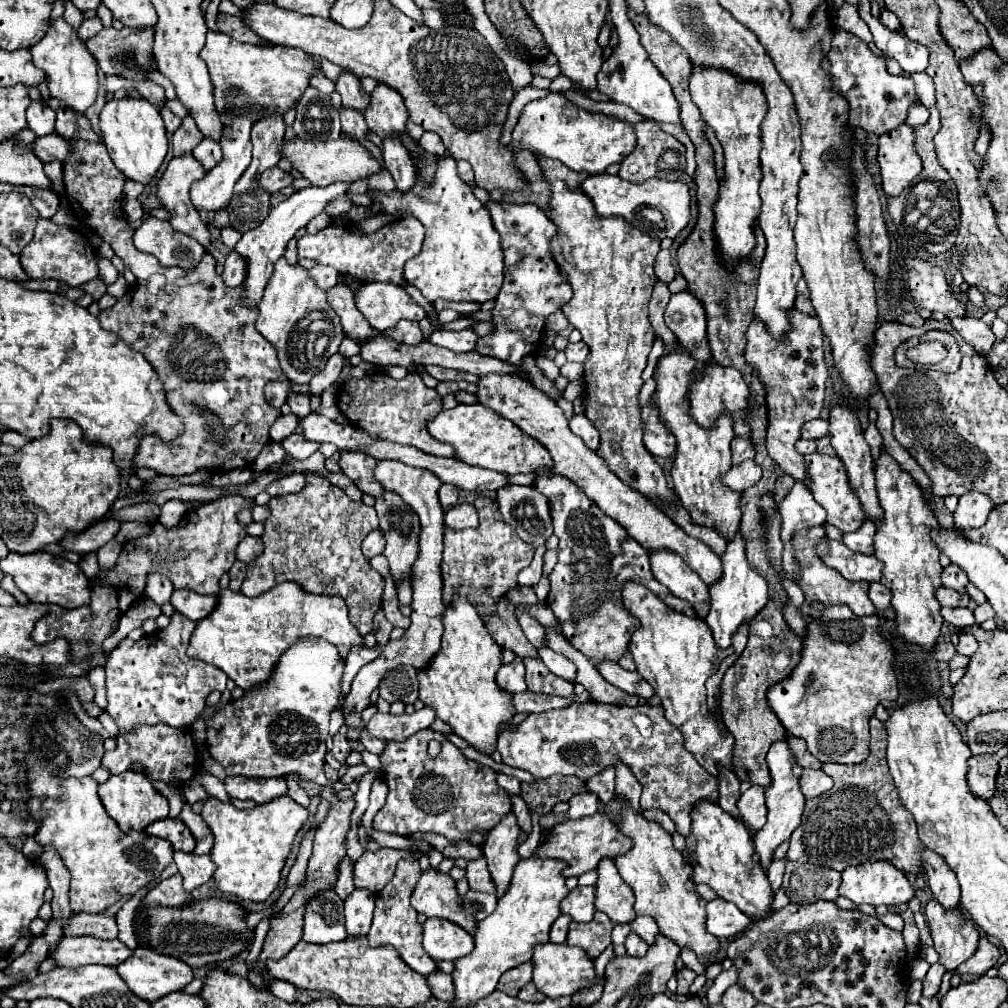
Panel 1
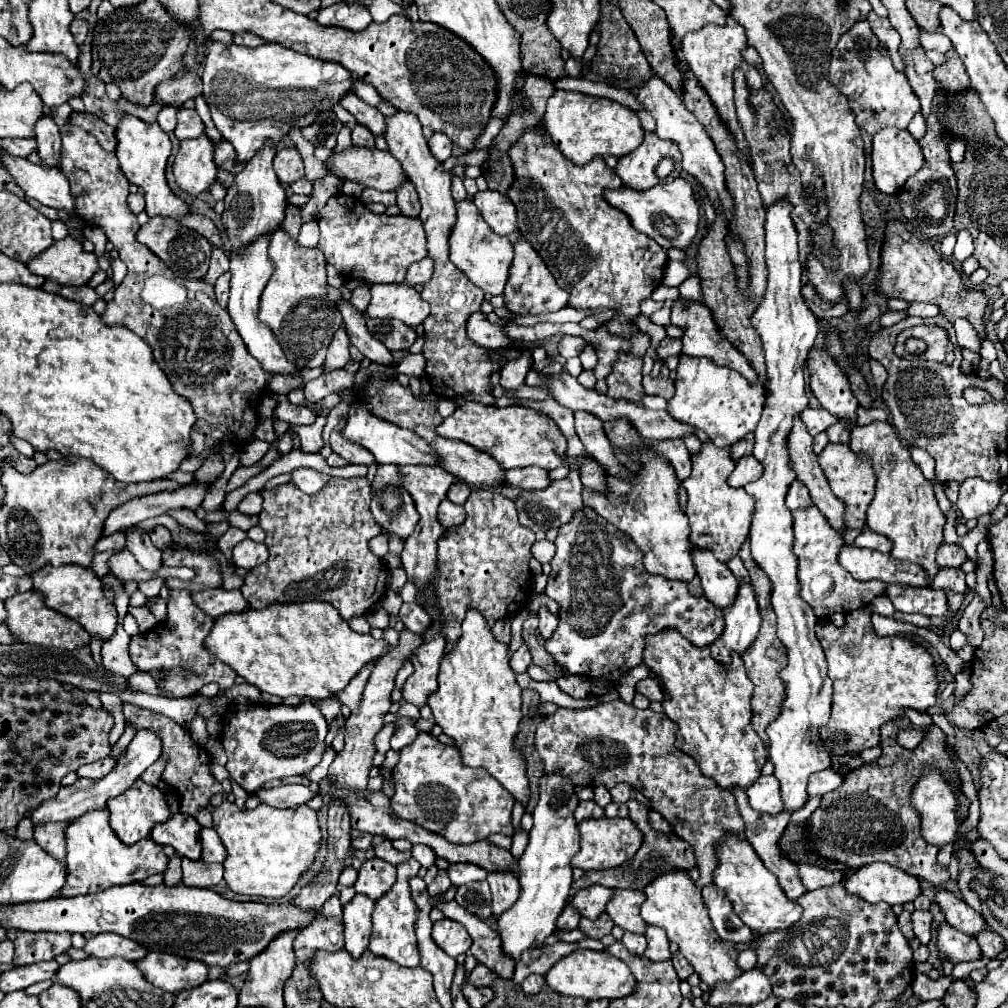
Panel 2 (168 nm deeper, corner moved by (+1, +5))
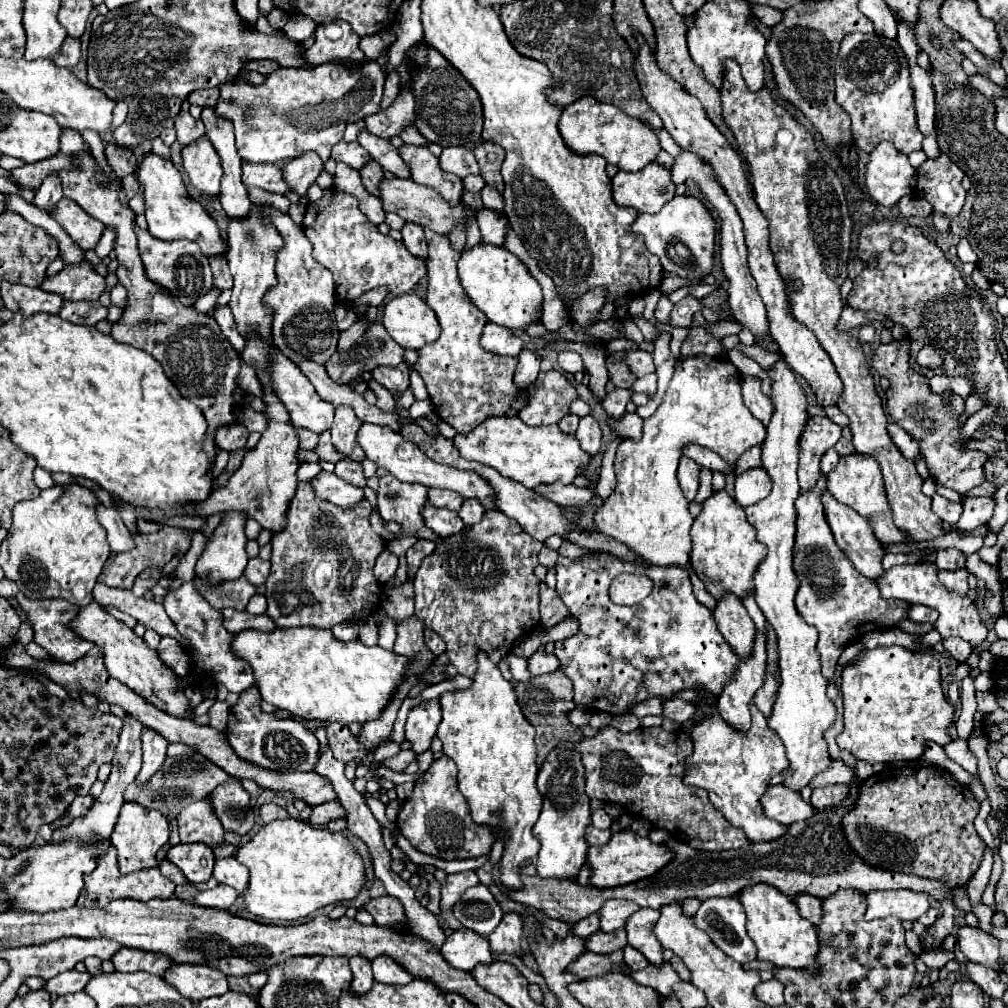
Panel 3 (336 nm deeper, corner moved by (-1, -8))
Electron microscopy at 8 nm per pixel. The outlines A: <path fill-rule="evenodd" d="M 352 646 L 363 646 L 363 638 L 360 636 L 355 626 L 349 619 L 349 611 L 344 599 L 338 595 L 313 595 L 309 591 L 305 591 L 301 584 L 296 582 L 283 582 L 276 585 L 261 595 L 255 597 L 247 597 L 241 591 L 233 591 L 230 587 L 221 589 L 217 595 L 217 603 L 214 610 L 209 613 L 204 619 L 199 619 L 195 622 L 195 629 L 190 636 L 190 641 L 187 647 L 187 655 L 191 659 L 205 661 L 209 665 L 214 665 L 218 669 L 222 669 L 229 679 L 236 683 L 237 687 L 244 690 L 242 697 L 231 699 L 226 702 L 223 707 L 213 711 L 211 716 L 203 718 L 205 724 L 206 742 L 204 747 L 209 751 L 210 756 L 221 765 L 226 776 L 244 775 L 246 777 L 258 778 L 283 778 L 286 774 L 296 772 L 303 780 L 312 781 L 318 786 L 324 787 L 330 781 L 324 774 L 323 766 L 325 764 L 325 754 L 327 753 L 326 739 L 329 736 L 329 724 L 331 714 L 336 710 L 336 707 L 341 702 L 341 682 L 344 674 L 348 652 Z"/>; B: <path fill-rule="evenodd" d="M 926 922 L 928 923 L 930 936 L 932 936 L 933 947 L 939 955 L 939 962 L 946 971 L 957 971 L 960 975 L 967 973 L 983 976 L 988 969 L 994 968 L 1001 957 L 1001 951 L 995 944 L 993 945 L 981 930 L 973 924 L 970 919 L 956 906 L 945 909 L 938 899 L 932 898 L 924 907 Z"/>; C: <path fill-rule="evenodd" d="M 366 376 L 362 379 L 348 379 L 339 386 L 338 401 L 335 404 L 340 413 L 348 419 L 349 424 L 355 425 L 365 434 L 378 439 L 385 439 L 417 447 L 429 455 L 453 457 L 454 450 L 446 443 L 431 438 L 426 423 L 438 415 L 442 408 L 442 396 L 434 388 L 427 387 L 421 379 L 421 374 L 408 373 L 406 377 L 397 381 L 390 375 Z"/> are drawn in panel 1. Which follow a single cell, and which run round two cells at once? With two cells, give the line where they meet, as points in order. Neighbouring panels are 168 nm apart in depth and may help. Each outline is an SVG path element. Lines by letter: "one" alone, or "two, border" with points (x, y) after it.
A: two, border (344, 659), (324, 638), (316, 635), (299, 636), (273, 662), (267, 678), (244, 690)
B: two, border (981, 934), (974, 952), (954, 969)
C: one

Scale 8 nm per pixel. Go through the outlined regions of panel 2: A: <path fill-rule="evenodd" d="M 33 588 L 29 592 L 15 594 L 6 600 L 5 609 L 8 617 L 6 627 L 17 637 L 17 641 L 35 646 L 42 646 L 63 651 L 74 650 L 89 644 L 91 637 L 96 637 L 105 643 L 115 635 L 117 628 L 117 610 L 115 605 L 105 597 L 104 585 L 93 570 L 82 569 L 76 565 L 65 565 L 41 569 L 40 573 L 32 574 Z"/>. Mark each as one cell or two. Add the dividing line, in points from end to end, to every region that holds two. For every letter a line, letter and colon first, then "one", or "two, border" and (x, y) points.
A: two, border (31, 589), (40, 592), (49, 607), (58, 613), (74, 619), (92, 636)

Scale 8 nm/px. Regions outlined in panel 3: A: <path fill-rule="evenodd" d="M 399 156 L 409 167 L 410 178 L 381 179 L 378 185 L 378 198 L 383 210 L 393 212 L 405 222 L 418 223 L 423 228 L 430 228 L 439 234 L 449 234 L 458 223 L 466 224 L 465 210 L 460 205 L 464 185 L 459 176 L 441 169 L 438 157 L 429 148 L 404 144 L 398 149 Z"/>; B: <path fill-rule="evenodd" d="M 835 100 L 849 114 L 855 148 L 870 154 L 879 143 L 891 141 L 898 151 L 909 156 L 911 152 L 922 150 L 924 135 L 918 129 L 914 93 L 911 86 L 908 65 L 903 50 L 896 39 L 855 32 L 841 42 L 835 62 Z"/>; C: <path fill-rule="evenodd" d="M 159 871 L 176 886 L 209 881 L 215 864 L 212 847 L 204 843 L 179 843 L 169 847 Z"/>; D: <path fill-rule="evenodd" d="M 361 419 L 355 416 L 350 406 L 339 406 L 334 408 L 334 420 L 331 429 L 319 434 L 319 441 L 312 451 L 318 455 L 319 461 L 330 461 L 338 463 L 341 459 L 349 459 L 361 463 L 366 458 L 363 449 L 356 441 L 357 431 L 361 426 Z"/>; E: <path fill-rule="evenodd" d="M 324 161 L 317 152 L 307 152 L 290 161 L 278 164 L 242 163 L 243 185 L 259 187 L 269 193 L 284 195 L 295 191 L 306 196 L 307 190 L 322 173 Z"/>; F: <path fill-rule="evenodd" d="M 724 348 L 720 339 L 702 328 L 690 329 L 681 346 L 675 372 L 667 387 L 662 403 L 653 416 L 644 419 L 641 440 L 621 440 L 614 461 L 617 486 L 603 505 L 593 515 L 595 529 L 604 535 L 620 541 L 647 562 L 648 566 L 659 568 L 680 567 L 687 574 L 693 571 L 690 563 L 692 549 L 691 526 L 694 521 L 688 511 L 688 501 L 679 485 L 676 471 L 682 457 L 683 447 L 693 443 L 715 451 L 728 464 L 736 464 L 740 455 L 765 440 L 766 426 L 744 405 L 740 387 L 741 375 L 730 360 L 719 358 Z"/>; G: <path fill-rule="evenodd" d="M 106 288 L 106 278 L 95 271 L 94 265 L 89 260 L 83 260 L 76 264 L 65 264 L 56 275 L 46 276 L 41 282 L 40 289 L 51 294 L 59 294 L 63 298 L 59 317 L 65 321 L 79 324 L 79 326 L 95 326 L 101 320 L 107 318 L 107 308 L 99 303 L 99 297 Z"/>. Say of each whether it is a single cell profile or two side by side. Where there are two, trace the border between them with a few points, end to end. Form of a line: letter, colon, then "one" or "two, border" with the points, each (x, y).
A: two, border (410, 178), (420, 184), (430, 186), (451, 205), (459, 204)
B: one
C: two, border (166, 860), (172, 862), (188, 881)
D: two, border (330, 430), (329, 434), (334, 448), (344, 457)
E: two, border (279, 165), (282, 179), (290, 190)
F: two, border (718, 357), (711, 357), (708, 354), (696, 354), (678, 360)
G: two, border (63, 300), (80, 300), (97, 300)

